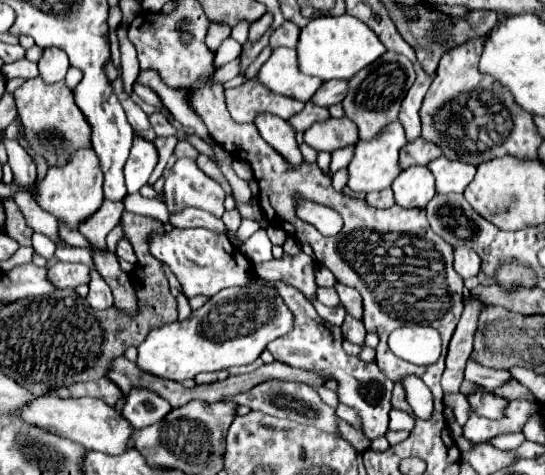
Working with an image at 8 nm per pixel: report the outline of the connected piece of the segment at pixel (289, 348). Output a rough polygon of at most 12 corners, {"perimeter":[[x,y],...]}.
{"perimeter":[[270,281],[296,317],[268,345],[276,361],[340,383],[362,433],[388,431],[392,381],[342,349],[306,297]]}

